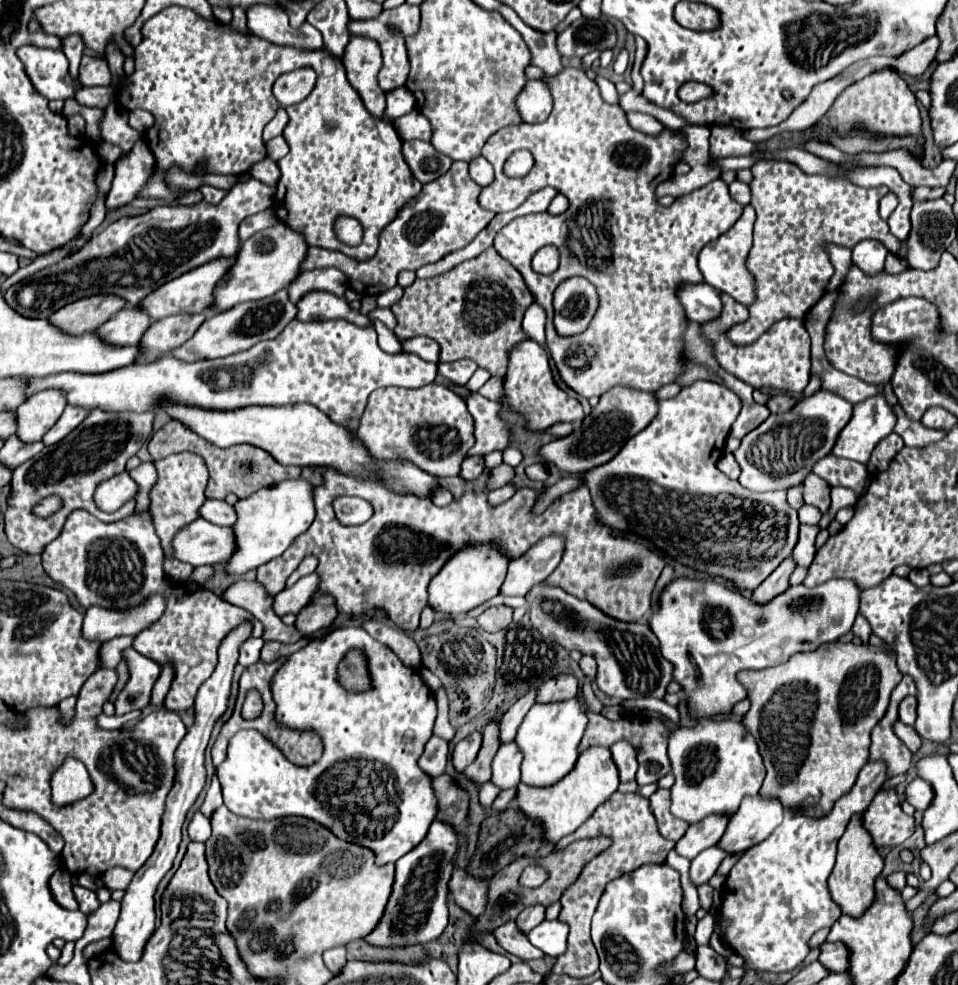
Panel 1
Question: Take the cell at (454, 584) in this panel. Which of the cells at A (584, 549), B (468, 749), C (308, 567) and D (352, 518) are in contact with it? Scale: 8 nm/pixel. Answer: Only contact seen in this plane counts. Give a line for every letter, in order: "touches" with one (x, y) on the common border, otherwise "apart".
A: touches (455, 554)
B: apart
C: apart
D: apart

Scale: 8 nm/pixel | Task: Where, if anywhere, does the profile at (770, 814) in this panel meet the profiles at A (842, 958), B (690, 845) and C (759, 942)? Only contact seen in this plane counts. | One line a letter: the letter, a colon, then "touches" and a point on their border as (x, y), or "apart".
A: apart
B: touches (724, 831)
C: touches (768, 837)

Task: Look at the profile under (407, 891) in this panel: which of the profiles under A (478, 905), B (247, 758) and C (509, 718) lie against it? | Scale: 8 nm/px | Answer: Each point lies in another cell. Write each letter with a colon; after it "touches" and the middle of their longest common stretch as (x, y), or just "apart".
A: touches (449, 880)
B: touches (418, 843)
C: apart

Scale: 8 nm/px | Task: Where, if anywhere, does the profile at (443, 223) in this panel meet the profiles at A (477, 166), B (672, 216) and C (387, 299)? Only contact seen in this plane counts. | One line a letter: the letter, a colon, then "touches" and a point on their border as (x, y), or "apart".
A: touches (472, 178)
B: touches (481, 206)
C: touches (387, 290)

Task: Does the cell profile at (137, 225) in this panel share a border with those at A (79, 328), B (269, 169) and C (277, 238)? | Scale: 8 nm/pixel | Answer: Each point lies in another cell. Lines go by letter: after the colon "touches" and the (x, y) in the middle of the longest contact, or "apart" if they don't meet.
A: touches (90, 296)
B: touches (261, 181)
C: touches (238, 249)

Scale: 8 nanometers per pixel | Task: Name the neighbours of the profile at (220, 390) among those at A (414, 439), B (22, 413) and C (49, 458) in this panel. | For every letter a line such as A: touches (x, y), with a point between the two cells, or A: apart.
A: touches (387, 385)
B: touches (50, 389)
C: touches (121, 411)

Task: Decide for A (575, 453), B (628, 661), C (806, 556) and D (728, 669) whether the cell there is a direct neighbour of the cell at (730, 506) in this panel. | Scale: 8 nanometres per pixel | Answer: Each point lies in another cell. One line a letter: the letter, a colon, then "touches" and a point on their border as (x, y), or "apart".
A: touches (624, 443)
B: apart
C: touches (797, 539)
D: touches (726, 582)

